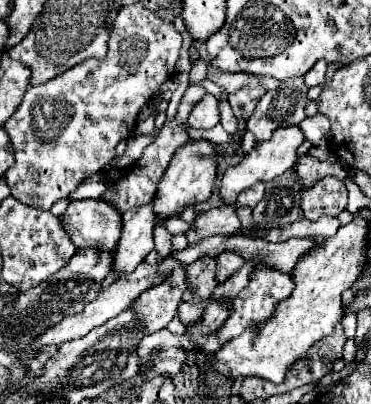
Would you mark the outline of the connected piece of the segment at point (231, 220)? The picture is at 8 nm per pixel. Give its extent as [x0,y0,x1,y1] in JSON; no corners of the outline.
[187,205,241,243]

